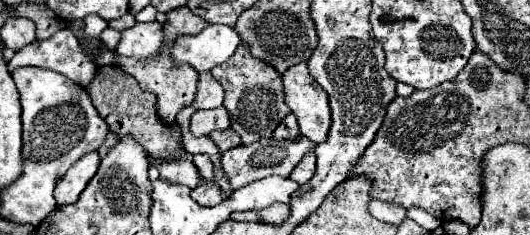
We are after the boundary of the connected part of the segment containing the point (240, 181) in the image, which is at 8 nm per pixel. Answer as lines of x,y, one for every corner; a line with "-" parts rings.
303,135
297,137
295,141
275,141
273,137
269,137
263,141
255,141
251,145
237,145
231,151
223,153
223,171
225,171
233,189
239,189
251,181
257,181
257,179
269,177
269,175
289,177
291,171
297,167
297,163
315,147
317,145

